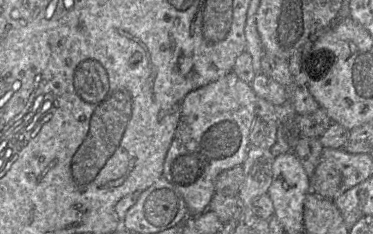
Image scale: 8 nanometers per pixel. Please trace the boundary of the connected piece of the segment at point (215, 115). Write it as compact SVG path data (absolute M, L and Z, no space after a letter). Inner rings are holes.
M233 71L186 94L178 125L165 156L162 175L182 194L189 216L197 216L208 209L215 194L215 180L222 171L242 165L245 161L250 147L250 130L256 118L256 101L257 96L251 84L241 80Z

